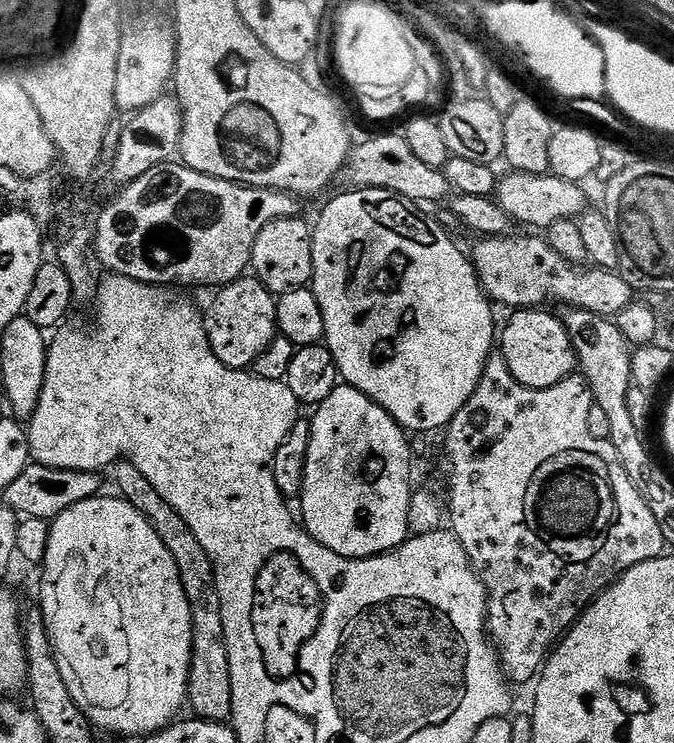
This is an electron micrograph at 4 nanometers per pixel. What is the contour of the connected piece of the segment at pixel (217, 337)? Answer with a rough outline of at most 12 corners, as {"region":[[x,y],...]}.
{"region":[[255,278],[219,289],[203,317],[214,354],[251,369],[277,339],[277,297]]}

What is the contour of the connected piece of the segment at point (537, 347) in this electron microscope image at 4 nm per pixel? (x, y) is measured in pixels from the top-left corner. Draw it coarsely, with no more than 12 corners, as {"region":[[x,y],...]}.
{"region":[[520,310],[498,344],[527,388],[577,371],[559,315]]}

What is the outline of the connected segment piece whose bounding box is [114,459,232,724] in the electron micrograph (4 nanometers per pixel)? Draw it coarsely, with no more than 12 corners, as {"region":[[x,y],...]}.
{"region":[[115,465],[119,495],[154,526],[192,615],[190,708],[231,721],[232,683],[210,554],[142,470]]}

